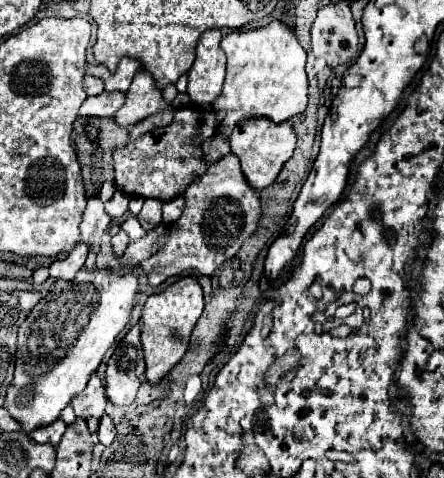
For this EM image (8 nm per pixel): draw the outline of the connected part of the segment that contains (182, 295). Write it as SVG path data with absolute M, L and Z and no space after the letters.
M182 277L162 293L148 297L140 317L140 331L142 331L140 341L146 359L146 379L150 385L160 383L160 379L182 361L184 353L188 351L190 333L198 317L202 315L202 309L204 309L204 297L196 277Z

